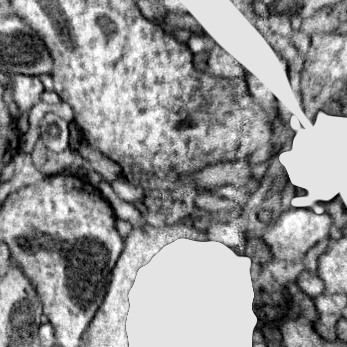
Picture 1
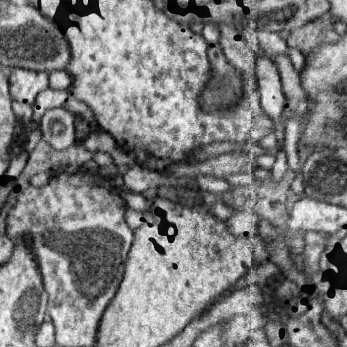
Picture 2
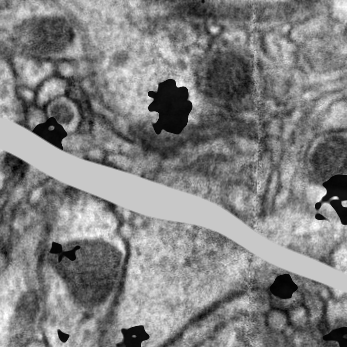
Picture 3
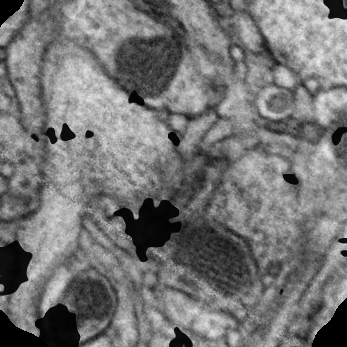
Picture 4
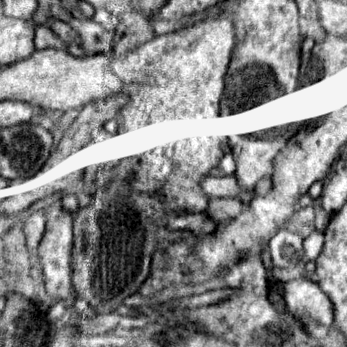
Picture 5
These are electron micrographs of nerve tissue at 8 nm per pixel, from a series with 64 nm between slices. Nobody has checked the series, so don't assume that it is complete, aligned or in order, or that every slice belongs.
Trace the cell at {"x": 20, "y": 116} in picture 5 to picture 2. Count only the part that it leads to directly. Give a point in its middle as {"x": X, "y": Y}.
{"x": 308, "y": 214}

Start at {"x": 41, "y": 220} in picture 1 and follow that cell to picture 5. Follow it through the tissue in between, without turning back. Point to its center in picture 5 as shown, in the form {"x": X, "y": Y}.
{"x": 259, "y": 81}

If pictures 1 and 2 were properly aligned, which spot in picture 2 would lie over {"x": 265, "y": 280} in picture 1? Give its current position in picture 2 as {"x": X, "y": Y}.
{"x": 271, "y": 275}

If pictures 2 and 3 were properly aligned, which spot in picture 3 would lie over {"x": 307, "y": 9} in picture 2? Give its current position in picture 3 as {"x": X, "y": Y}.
{"x": 309, "y": 5}

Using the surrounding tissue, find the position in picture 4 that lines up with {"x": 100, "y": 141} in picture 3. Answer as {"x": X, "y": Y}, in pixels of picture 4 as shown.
{"x": 232, "y": 118}

